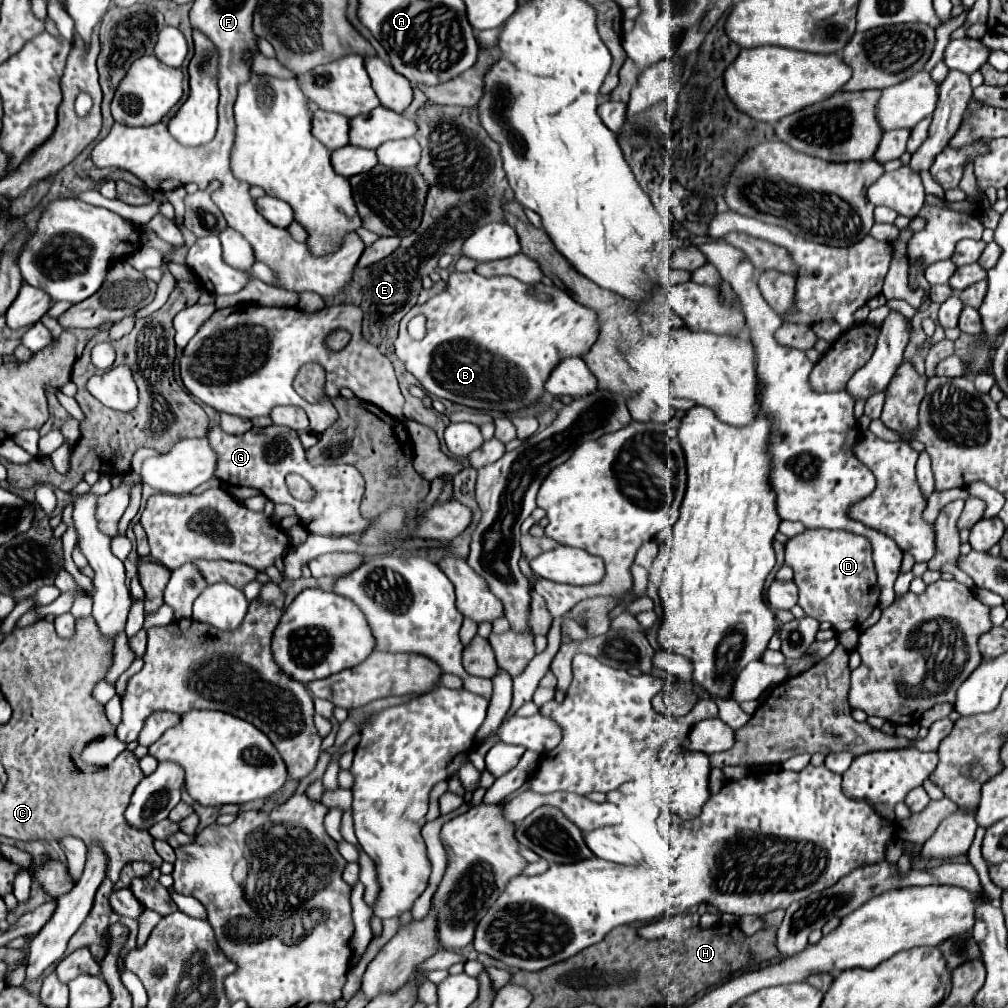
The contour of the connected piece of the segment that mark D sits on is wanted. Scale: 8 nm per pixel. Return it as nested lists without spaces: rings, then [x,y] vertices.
[[[808,529],[786,543],[786,563],[794,569],[800,597],[798,605],[808,617],[832,623],[834,631],[858,627],[870,617],[880,599],[872,545],[866,537],[848,531]]]

